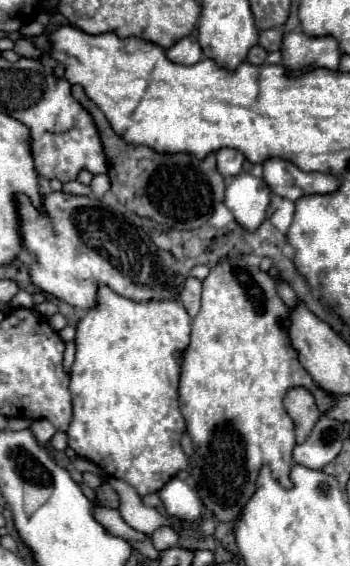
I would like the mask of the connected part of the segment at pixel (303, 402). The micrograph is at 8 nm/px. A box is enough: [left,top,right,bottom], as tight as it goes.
[284,387,322,443]

